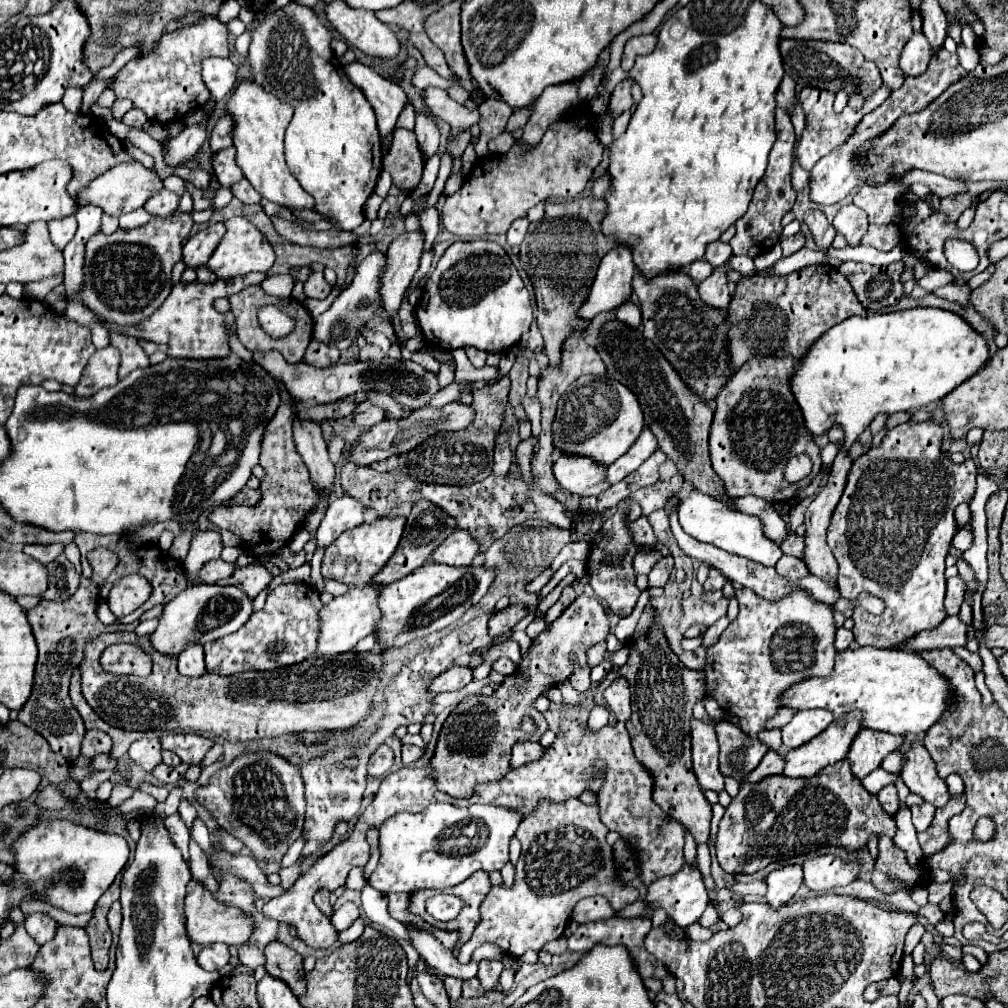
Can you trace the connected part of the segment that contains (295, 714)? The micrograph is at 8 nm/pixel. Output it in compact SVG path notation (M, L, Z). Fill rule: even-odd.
M108 632L98 638L94 638L84 648L84 658L80 662L82 672L82 696L92 706L92 710L110 726L122 728L122 730L202 730L210 732L216 738L226 738L230 742L246 742L252 738L264 738L264 736L282 736L290 732L326 732L336 728L350 728L356 722L360 722L366 716L366 708L370 708L370 694L376 692L376 686L380 682L378 674L382 664L382 656L368 652L368 660L362 660L362 656L348 652L346 656L332 656L332 660L316 660L308 658L300 664L268 670L268 672L242 672L236 676L216 676L206 674L202 678L189 678L180 676L177 669L177 659L160 656L158 652L152 652L148 648L148 636L136 636L134 632ZM110 644L138 644L146 650L146 654L152 656L154 668L152 674L146 678L138 676L118 676L108 674L100 666L100 654Z

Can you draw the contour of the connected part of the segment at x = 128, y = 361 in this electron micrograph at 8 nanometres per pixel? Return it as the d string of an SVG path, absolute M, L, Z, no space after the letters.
M110 334L110 342L122 354L120 372L118 372L120 378L124 378L126 374L130 374L136 368L148 368L150 366L146 352L140 348L136 338L126 338L126 336L120 336L120 334Z

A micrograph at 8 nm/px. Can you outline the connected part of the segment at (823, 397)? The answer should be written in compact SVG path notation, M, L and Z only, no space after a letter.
M912 308L866 318L854 316L836 324L808 348L790 378L790 388L802 410L806 432L816 438L828 434L832 426L842 426L844 445L840 450L844 452L870 426L878 412L894 414L900 410L918 410L928 406L968 380L986 362L986 342L960 316L938 308Z

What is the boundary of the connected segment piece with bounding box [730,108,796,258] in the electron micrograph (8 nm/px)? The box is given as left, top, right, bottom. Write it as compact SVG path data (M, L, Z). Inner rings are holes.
M776 108L776 142L770 150L770 160L768 160L768 170L764 174L764 180L754 190L752 204L748 212L736 222L736 236L730 240L730 246L734 254L744 254L748 258L754 258L758 254L768 252L776 242L782 232L780 220L784 218L786 212L792 210L796 202L796 190L792 188L792 148L796 142L796 134L790 122L790 116L784 108Z

